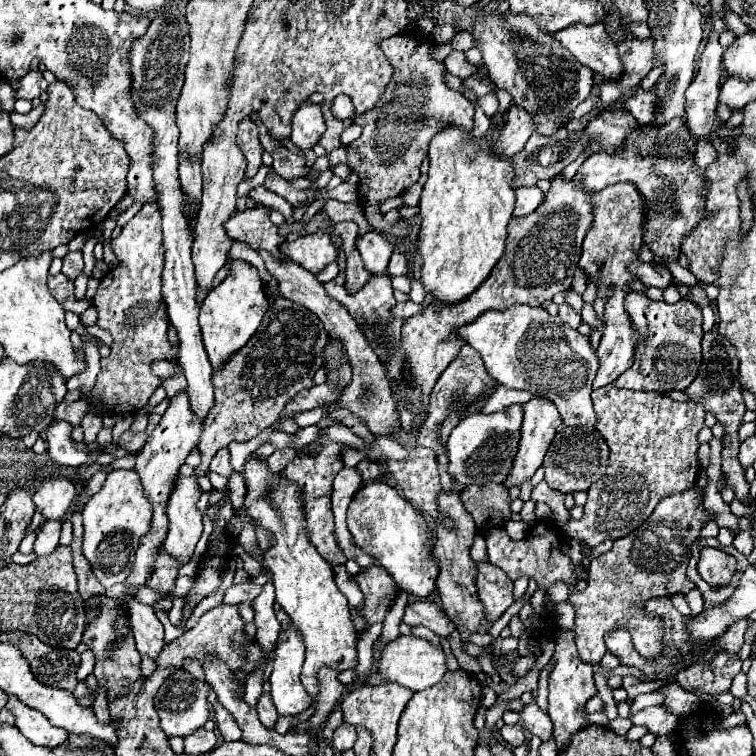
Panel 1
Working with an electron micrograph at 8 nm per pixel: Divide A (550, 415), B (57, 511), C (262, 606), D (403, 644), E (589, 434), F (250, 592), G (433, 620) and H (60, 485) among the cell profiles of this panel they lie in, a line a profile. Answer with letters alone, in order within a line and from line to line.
A
B H
C
D
E
F
G

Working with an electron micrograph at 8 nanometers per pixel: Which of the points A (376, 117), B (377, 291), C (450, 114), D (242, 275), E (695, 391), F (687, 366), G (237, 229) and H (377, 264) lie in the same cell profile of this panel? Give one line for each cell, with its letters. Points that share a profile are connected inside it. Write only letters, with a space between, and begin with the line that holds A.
A C
B
D
E
F
G
H

